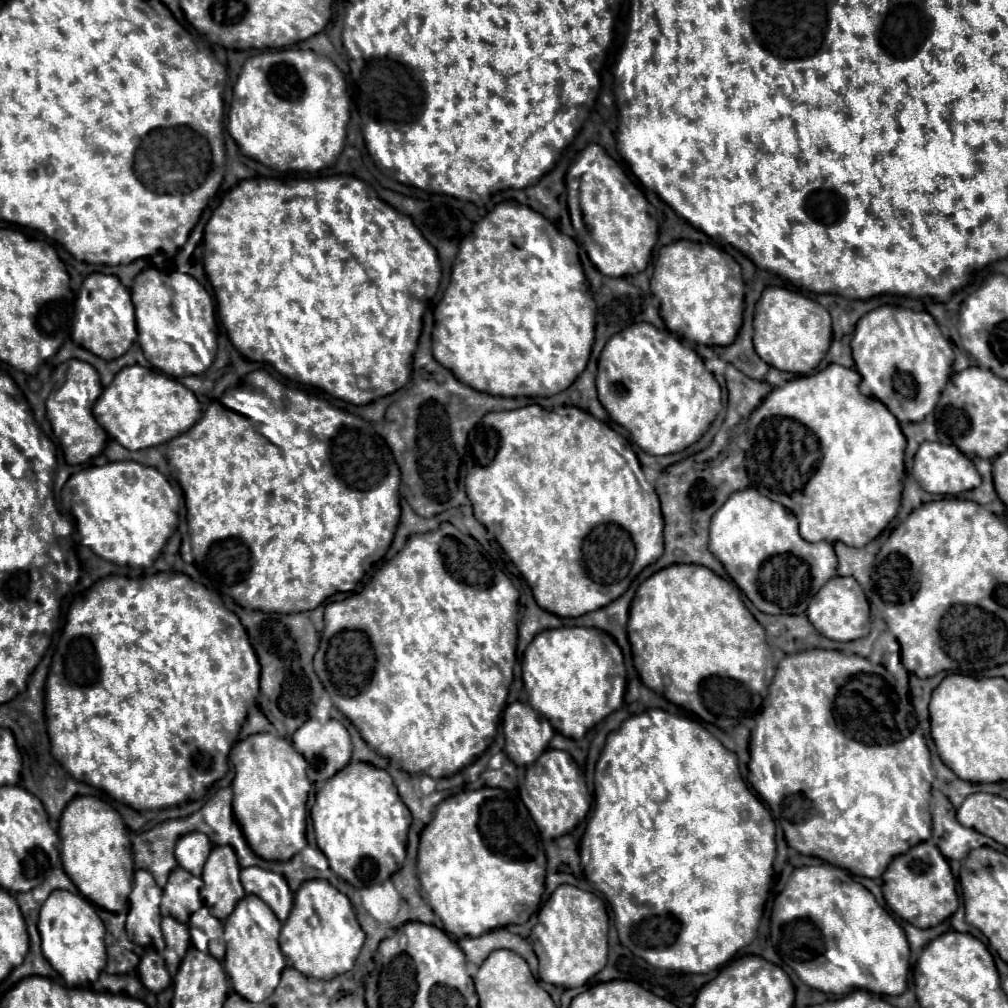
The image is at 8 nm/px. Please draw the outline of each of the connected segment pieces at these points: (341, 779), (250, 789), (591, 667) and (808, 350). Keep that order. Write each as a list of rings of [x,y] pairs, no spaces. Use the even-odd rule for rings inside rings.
[[[362,761],[348,763],[318,791],[310,817],[330,869],[354,887],[384,883],[406,859],[406,835],[412,817],[384,769]]]
[[[256,733],[232,747],[230,761],[236,769],[233,813],[250,849],[268,861],[288,861],[306,847],[306,801],[310,791],[306,759],[290,741],[270,733]]]
[[[590,627],[546,629],[524,651],[522,677],[528,703],[542,713],[558,733],[582,739],[588,729],[622,707],[626,691],[626,668],[614,639]]]
[[[766,287],[760,301],[756,303],[756,313],[754,313],[754,349],[760,355],[762,361],[766,361],[770,367],[776,367],[780,371],[790,371],[790,373],[800,373],[800,375],[808,375],[812,373],[814,367],[818,367],[818,363],[822,361],[822,357],[826,355],[828,347],[830,347],[830,339],[834,339],[834,327],[832,327],[832,319],[830,313],[816,303],[814,299],[786,289],[786,287]]]

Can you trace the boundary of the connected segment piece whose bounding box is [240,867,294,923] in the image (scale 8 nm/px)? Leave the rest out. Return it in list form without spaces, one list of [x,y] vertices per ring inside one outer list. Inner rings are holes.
[[[246,867],[240,869],[240,883],[246,893],[252,893],[266,901],[266,905],[270,905],[270,909],[282,923],[286,921],[294,903],[294,893],[290,891],[286,879],[280,873],[260,867]]]

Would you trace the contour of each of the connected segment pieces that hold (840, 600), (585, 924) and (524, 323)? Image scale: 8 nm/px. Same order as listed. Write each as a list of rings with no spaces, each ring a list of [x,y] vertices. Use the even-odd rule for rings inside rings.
[[[832,577],[810,601],[806,615],[810,623],[828,639],[834,641],[854,641],[870,633],[870,605],[858,581],[854,577]]]
[[[560,885],[550,897],[548,901],[540,907],[538,911],[538,925],[532,931],[532,939],[534,945],[540,949],[536,951],[536,957],[540,961],[540,979],[558,987],[582,987],[588,979],[592,979],[604,965],[606,965],[606,955],[608,955],[608,915],[606,915],[606,907],[602,903],[600,897],[596,897],[590,891],[582,891],[578,887],[572,885]]]
[[[500,203],[480,223],[474,225],[470,235],[466,235],[461,240],[458,255],[452,267],[450,285],[444,291],[442,301],[434,309],[434,319],[436,319],[436,325],[432,331],[432,341],[434,341],[432,355],[440,365],[450,369],[468,387],[482,393],[498,395],[498,397],[552,397],[568,389],[587,366],[595,338],[596,303],[586,285],[586,277],[578,259],[578,245],[574,243],[574,239],[568,235],[562,235],[544,215],[532,211],[526,205]]]

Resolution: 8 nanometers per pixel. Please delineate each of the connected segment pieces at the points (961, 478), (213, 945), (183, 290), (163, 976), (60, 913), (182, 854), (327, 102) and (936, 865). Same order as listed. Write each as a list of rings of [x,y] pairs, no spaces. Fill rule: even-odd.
[[[932,441],[922,443],[918,453],[914,455],[912,475],[924,491],[934,493],[934,495],[956,495],[962,491],[976,489],[980,485],[980,475],[974,463],[960,449],[954,449],[954,445],[942,445],[942,443],[932,443]]]
[[[208,907],[198,909],[188,922],[191,943],[198,950],[214,955],[216,959],[224,959],[224,925],[220,919],[216,919]]]
[[[155,267],[142,271],[132,285],[138,343],[152,367],[170,377],[200,375],[214,361],[217,350],[214,302],[192,276]]]
[[[146,951],[142,955],[138,965],[138,977],[146,985],[146,989],[150,989],[152,993],[160,993],[172,983],[172,977],[164,965],[164,959],[156,951]]]
[[[64,889],[52,891],[50,897],[42,903],[38,931],[42,937],[44,957],[62,975],[68,987],[84,987],[98,979],[100,971],[106,965],[104,923],[86,897],[74,895]]]
[[[186,833],[176,843],[176,857],[180,867],[184,867],[196,877],[202,873],[202,867],[210,851],[212,851],[212,843],[204,833]]]
[[[302,49],[268,51],[246,59],[234,85],[234,99],[228,113],[228,133],[240,151],[276,171],[320,171],[334,165],[342,153],[350,103],[342,71],[324,55]]]
[[[928,841],[918,843],[908,853],[894,857],[886,873],[882,875],[882,881],[884,881],[882,893],[888,907],[900,919],[912,923],[914,927],[920,927],[920,929],[936,927],[948,917],[952,917],[954,911],[958,909],[956,881],[950,871],[950,865],[938,851],[938,847]]]

